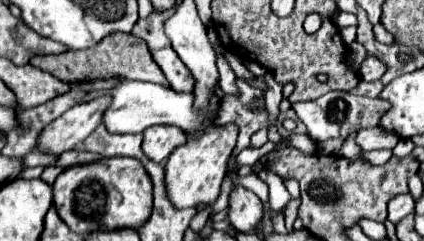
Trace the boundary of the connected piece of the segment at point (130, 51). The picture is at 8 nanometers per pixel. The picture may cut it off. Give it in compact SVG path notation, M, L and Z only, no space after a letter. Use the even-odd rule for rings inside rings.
M112 33L104 37L98 45L82 51L66 51L58 55L34 55L30 63L62 81L76 83L76 81L86 81L86 79L96 79L96 77L126 77L126 79L138 79L138 81L152 81L152 83L162 83L168 85L166 79L162 77L162 71L158 65L154 65L154 59L148 51L146 41L134 37L132 33Z

